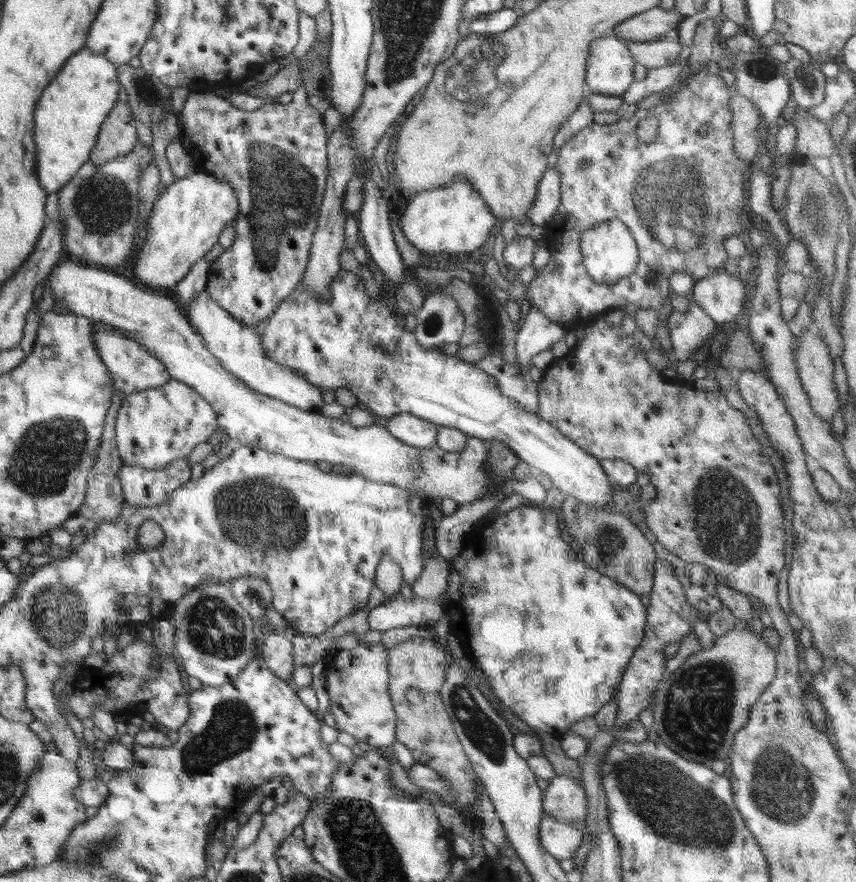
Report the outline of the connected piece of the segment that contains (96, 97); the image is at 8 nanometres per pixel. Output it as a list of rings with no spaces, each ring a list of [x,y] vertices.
[[[85,47],[83,50],[75,52],[67,60],[66,66],[59,71],[48,88],[43,91],[38,106],[35,108],[35,136],[37,176],[45,191],[60,191],[78,174],[79,168],[89,160],[100,127],[117,103],[118,90],[120,90],[118,81],[119,75],[117,68],[114,68],[114,63],[100,53]]]

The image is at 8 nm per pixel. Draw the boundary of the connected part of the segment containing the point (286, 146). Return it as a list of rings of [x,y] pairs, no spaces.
[[[304,84],[300,85],[300,92],[294,94],[294,100],[287,104],[279,102],[265,102],[260,108],[254,111],[243,111],[236,108],[228,98],[222,98],[220,94],[214,91],[193,92],[187,96],[182,106],[181,112],[177,116],[177,125],[180,133],[177,139],[183,144],[186,153],[192,157],[195,164],[195,170],[201,170],[206,174],[215,176],[218,180],[227,182],[238,199],[238,212],[235,218],[236,236],[233,245],[224,249],[224,252],[218,256],[216,261],[209,263],[209,275],[205,286],[205,291],[210,294],[212,300],[215,300],[222,308],[225,308],[236,320],[242,321],[245,325],[254,326],[261,320],[268,318],[277,308],[277,306],[288,298],[288,295],[296,288],[296,285],[303,280],[308,261],[313,234],[319,223],[319,210],[323,203],[325,186],[328,176],[327,142],[326,131],[323,127],[323,114],[306,102],[306,90]]]

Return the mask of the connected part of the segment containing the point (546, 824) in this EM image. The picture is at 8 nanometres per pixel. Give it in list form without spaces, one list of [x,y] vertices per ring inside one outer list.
[[[544,814],[540,821],[540,843],[552,857],[572,859],[584,842],[584,831],[574,824],[558,822],[553,816]]]

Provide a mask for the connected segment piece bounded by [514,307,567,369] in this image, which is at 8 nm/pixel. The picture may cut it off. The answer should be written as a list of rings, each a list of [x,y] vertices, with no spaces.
[[[531,307],[526,308],[523,317],[514,342],[520,368],[527,369],[536,354],[550,349],[555,342],[564,339],[567,330]]]

